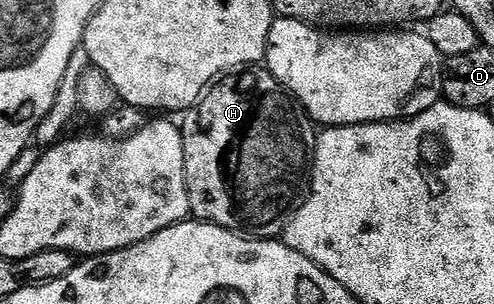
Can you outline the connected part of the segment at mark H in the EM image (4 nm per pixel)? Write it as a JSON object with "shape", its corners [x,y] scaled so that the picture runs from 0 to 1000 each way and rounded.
{"shape":[[[494,224],[476,250],[453,250],[443,260],[415,306],[413,319],[370,378],[368,438],[372,444],[372,576],[381,622],[381,684],[391,720],[409,730],[429,730],[460,757],[474,757],[480,770],[504,783],[538,783],[559,789],[573,773],[583,747],[583,720],[593,717],[623,655],[623,632],[632,609],[632,533],[640,523],[642,418],[621,372],[603,345],[597,322],[577,296],[575,283],[538,224]]]}

